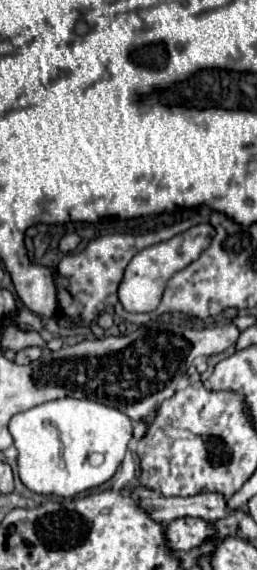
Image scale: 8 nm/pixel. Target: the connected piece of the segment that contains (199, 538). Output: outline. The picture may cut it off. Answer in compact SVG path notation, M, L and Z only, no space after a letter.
M182 517L166 525L168 529L168 543L174 551L190 551L204 541L216 537L216 529L212 523L194 517Z

